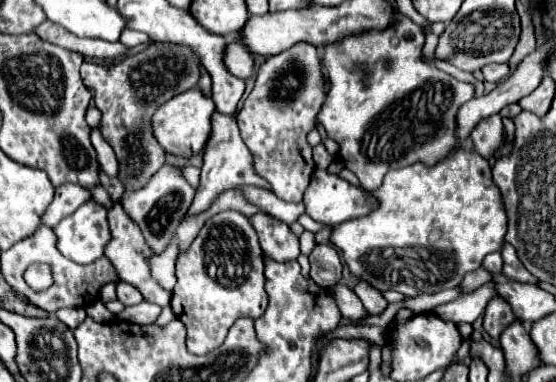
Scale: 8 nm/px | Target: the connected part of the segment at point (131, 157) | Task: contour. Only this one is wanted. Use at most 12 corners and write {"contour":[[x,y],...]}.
{"contour":[[153,41],[81,79],[125,191],[165,165],[151,117],[197,87],[199,57]]}

